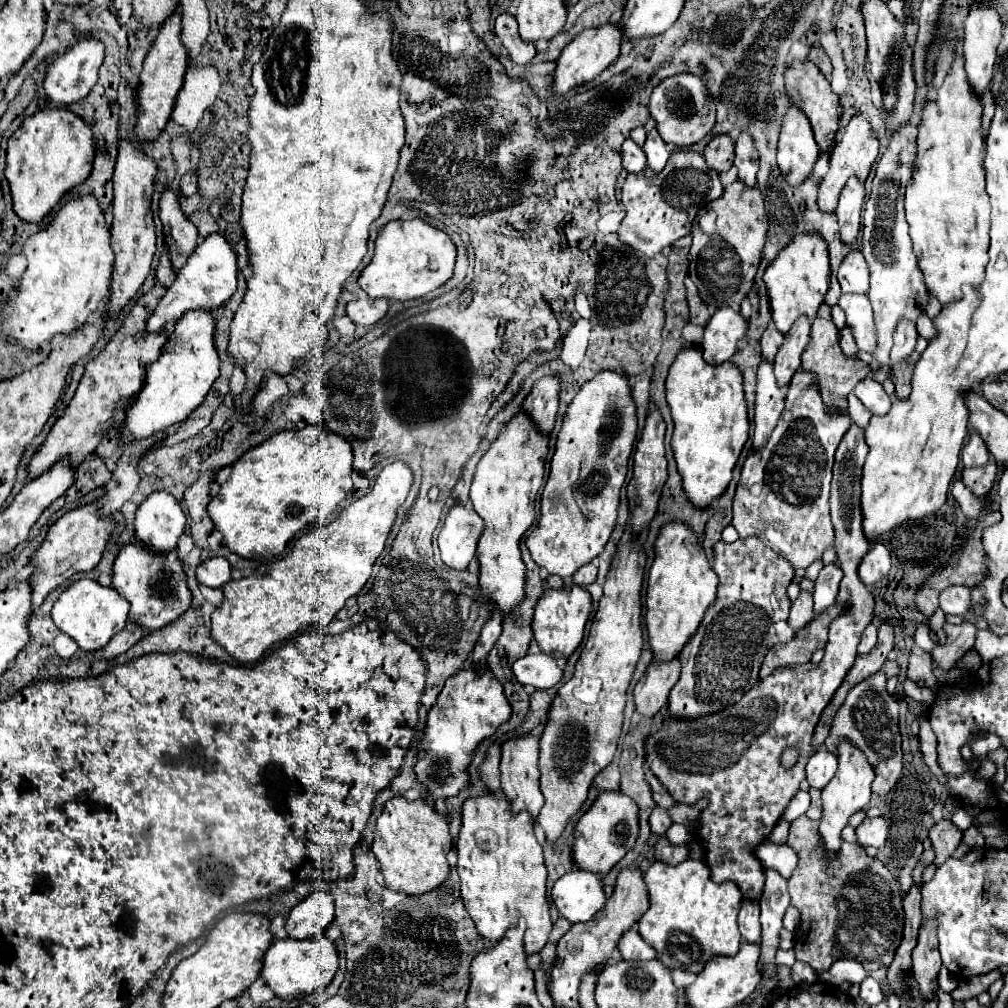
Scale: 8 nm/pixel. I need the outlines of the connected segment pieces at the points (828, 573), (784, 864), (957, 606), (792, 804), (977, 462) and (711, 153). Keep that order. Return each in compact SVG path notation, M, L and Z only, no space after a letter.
M825 564L823 566L823 570L819 572L819 576L815 580L815 590L813 590L815 614L819 614L819 612L823 612L835 604L841 578L843 578L843 574L841 574L841 568L837 564Z
M765 840L755 848L755 856L761 860L761 864L765 868L777 870L787 880L791 878L795 866L797 866L797 852L789 844L777 846L777 844Z
M949 586L939 592L939 608L945 614L965 614L969 610L969 588L967 586Z
M799 790L795 796L790 800L787 808L782 815L791 815L791 817L798 818L806 813L810 807L811 797L809 792Z
M971 432L969 442L961 450L961 462L965 464L965 468L969 468L969 466L983 466L987 464L987 460L989 460L989 450L985 442L979 438L977 432Z
M715 134L713 140L705 146L705 160L707 166L711 166L717 172L727 172L733 166L733 150L735 150L735 140L729 134Z

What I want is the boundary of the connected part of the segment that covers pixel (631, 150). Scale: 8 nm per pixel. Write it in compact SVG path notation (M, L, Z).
M627 138L627 140L623 142L623 148L621 148L621 166L623 166L627 172L641 172L641 170L647 166L643 148L637 146L631 138Z

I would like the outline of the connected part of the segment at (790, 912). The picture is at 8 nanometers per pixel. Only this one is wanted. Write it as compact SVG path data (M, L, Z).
M790 905L783 918L783 927L791 932L795 932L799 927L800 919L800 912L795 907Z

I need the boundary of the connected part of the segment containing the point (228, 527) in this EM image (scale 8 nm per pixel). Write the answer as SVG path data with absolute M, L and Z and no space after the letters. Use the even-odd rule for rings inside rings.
M307 424L301 430L283 430L263 444L247 450L235 464L231 478L221 486L219 494L209 502L209 516L223 534L229 550L247 560L269 560L285 550L285 544L307 524L329 516L339 502L353 492L353 452L351 444L321 424Z

